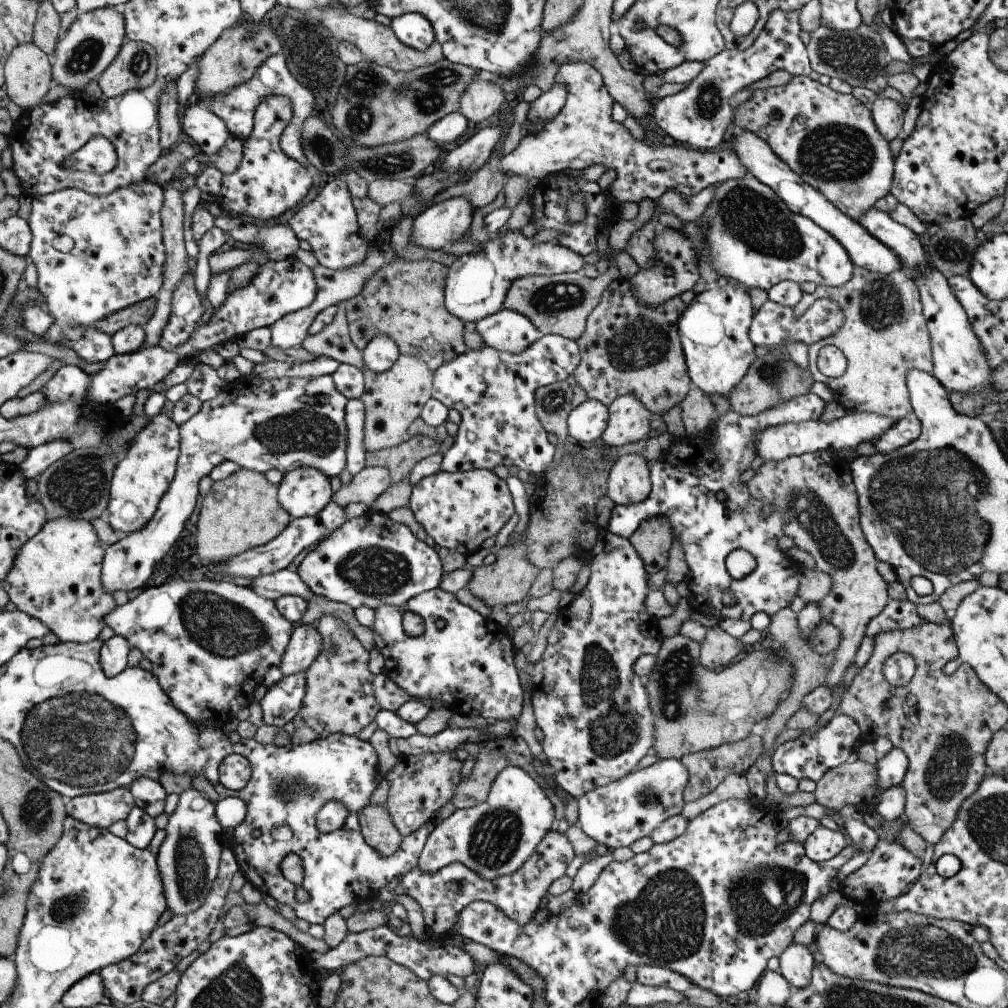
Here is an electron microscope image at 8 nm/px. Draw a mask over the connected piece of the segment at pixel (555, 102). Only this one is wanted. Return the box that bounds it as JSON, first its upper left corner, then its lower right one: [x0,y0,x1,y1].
[521,82,566,136]

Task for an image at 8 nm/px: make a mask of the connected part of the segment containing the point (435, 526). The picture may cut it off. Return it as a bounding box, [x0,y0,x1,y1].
[409,469,515,557]

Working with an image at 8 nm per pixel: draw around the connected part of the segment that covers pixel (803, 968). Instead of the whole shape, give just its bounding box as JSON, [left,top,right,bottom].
[778,942,815,989]

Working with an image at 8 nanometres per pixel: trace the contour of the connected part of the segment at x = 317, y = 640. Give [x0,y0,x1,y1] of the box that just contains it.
[278,624,322,677]

